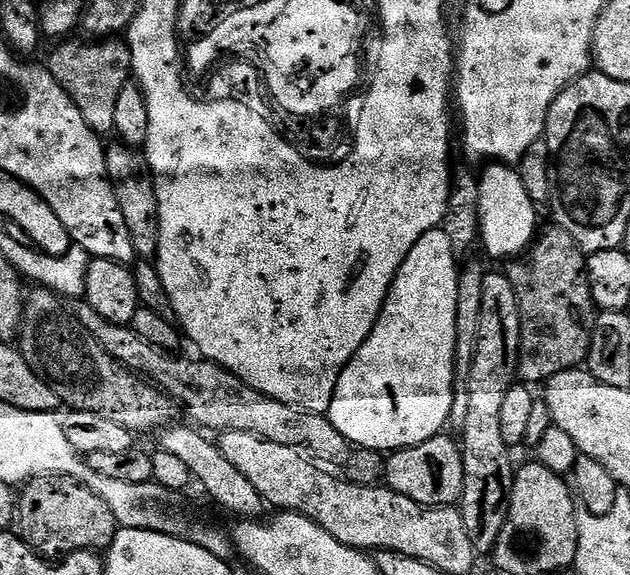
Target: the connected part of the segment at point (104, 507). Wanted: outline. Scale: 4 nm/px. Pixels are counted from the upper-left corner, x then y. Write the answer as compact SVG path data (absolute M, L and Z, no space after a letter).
M63 473L36 477L19 490L16 502L18 536L33 553L45 559L60 559L83 549L107 550L118 528L114 511L90 487Z

